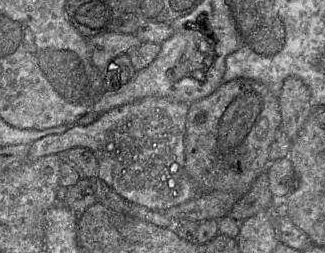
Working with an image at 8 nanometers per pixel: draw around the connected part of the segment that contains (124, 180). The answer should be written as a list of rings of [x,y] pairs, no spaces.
[[[148,96],[104,112],[90,124],[74,124],[64,133],[47,135],[33,141],[28,145],[26,161],[34,162],[50,154],[64,153],[71,148],[87,148],[97,160],[96,177],[116,194],[131,204],[163,212],[200,195],[197,185],[185,170],[184,137],[188,107],[189,104],[185,102]]]

